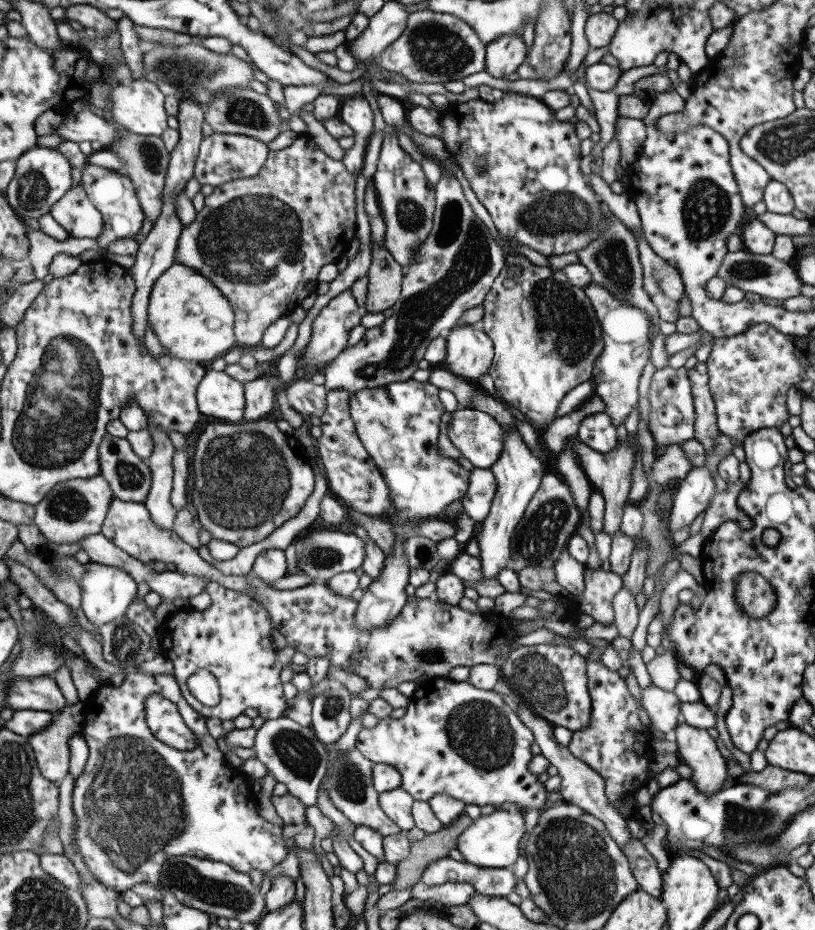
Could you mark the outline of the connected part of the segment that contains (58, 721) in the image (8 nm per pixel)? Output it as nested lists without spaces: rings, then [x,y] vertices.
[[[65,706],[45,730],[26,737],[43,778],[59,782],[68,773],[70,750],[67,739],[79,732],[82,721],[80,710]]]

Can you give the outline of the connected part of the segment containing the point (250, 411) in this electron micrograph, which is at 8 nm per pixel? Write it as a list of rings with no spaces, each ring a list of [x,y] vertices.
[[[273,376],[261,377],[245,382],[243,385],[245,408],[243,418],[238,422],[248,423],[263,419],[273,408],[277,381]]]

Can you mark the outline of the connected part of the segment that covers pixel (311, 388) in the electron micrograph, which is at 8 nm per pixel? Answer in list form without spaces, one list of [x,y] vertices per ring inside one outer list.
[[[291,380],[283,390],[289,406],[303,418],[316,416],[319,418],[326,407],[326,390],[323,385],[311,383],[310,380]]]

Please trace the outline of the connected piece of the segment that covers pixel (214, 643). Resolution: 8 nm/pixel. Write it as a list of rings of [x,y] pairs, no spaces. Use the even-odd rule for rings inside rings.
[[[209,583],[205,592],[211,596],[212,604],[203,612],[185,613],[178,609],[160,626],[158,635],[165,655],[172,664],[181,697],[197,714],[219,720],[233,720],[243,715],[245,708],[255,708],[258,716],[265,719],[281,717],[288,700],[282,696],[279,672],[284,667],[275,657],[276,649],[271,645],[272,626],[269,614],[260,602],[233,590]],[[197,669],[205,669],[215,676],[220,691],[219,702],[203,706],[192,698],[186,688],[187,678]]]

